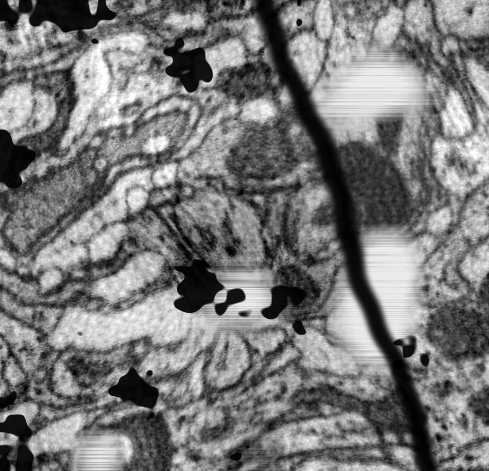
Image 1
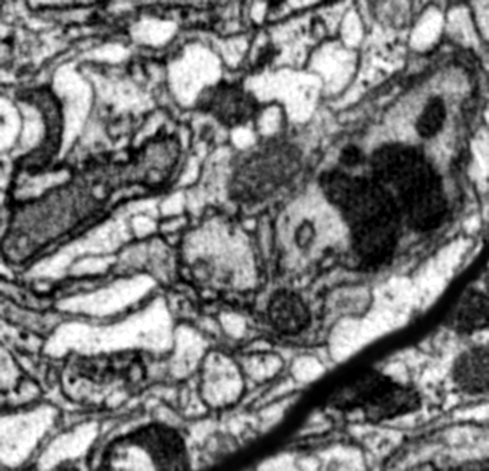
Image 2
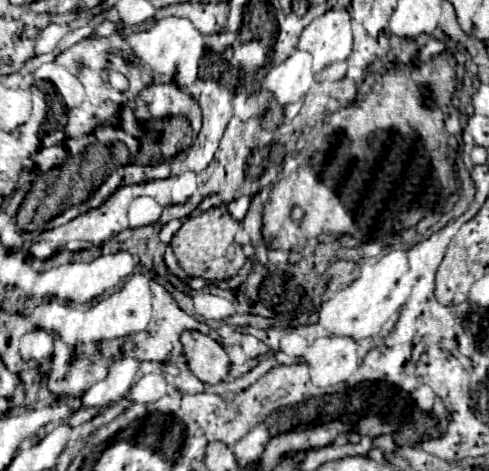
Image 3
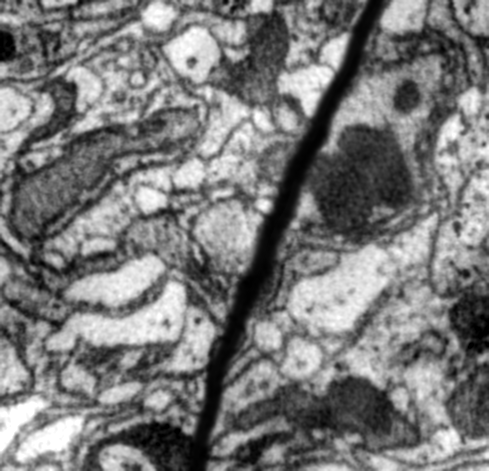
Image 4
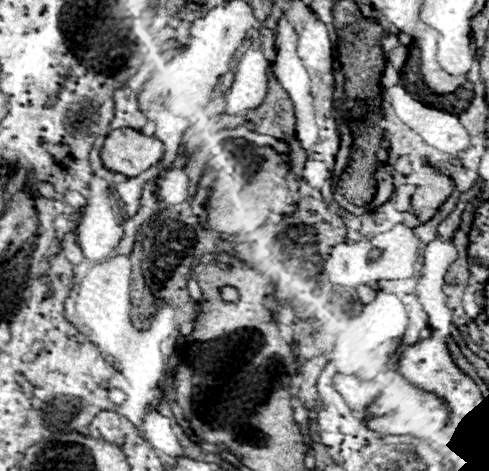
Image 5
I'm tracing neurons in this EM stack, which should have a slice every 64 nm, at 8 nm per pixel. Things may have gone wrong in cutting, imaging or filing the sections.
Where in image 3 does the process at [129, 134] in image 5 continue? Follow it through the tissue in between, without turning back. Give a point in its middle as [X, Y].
[208, 359]

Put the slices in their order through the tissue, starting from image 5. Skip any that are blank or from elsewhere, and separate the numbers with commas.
5, 1, 2, 4, 3

